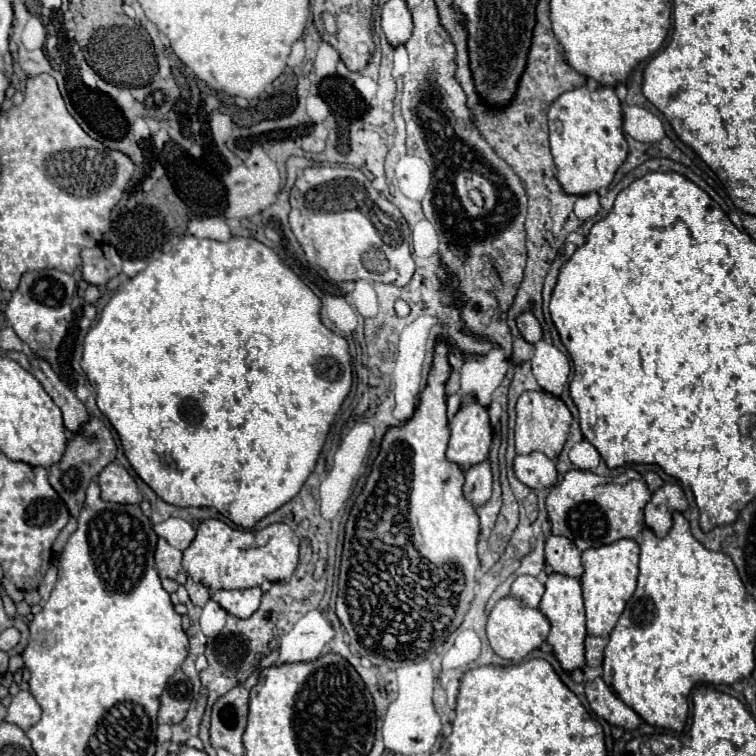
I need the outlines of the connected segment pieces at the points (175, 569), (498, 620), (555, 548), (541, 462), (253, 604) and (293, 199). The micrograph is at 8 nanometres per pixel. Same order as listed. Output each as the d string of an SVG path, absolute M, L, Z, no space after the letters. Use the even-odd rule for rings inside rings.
M164 538L158 540L156 570L158 570L160 578L172 578L178 584L184 584L188 580L188 576L182 568L182 552L178 548L172 548Z
M506 596L502 600L496 602L496 606L492 608L490 616L488 616L488 624L486 624L486 632L488 632L488 640L492 650L512 662L520 662L524 660L532 650L540 648L540 644L546 640L548 632L550 632L550 622L546 620L546 616L540 610L528 608L526 604L522 604L520 600Z
M548 536L546 540L546 562L554 568L554 572L580 578L582 576L582 562L580 550L572 540L566 536Z
M532 452L528 456L516 456L514 474L524 486L528 486L532 490L552 488L558 480L554 462L550 458L546 458L542 452Z
M246 588L246 590L216 590L212 600L216 600L228 614L238 618L250 618L260 606L262 590Z
M312 166L304 168L304 172L298 176L292 192L290 192L290 228L300 242L306 260L310 264L316 264L326 270L330 280L334 282L346 282L346 280L368 280L368 282L384 282L394 284L398 288L406 286L416 270L416 264L410 254L410 230L408 222L400 214L400 210L388 202L372 182L358 170L358 168L346 168L346 166ZM368 252L382 254L384 260L380 260L380 272L378 268L370 266L366 258Z

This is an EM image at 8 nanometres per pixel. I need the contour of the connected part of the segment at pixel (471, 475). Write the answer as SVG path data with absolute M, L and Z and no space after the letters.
M480 462L466 472L464 496L474 506L482 506L490 500L490 494L492 494L492 472L488 462Z

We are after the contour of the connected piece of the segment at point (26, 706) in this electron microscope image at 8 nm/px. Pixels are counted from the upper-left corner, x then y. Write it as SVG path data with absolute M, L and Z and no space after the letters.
M18 692L12 698L12 704L6 714L6 722L16 724L22 730L28 730L30 726L34 726L40 720L40 714L42 714L42 708L34 700L34 696L30 692Z

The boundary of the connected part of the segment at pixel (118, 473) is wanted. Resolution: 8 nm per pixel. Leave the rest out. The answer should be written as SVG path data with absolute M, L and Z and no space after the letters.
M116 462L108 464L100 472L98 486L106 502L120 502L120 504L140 504L142 502L142 494L134 478L128 474L126 468L122 468Z

